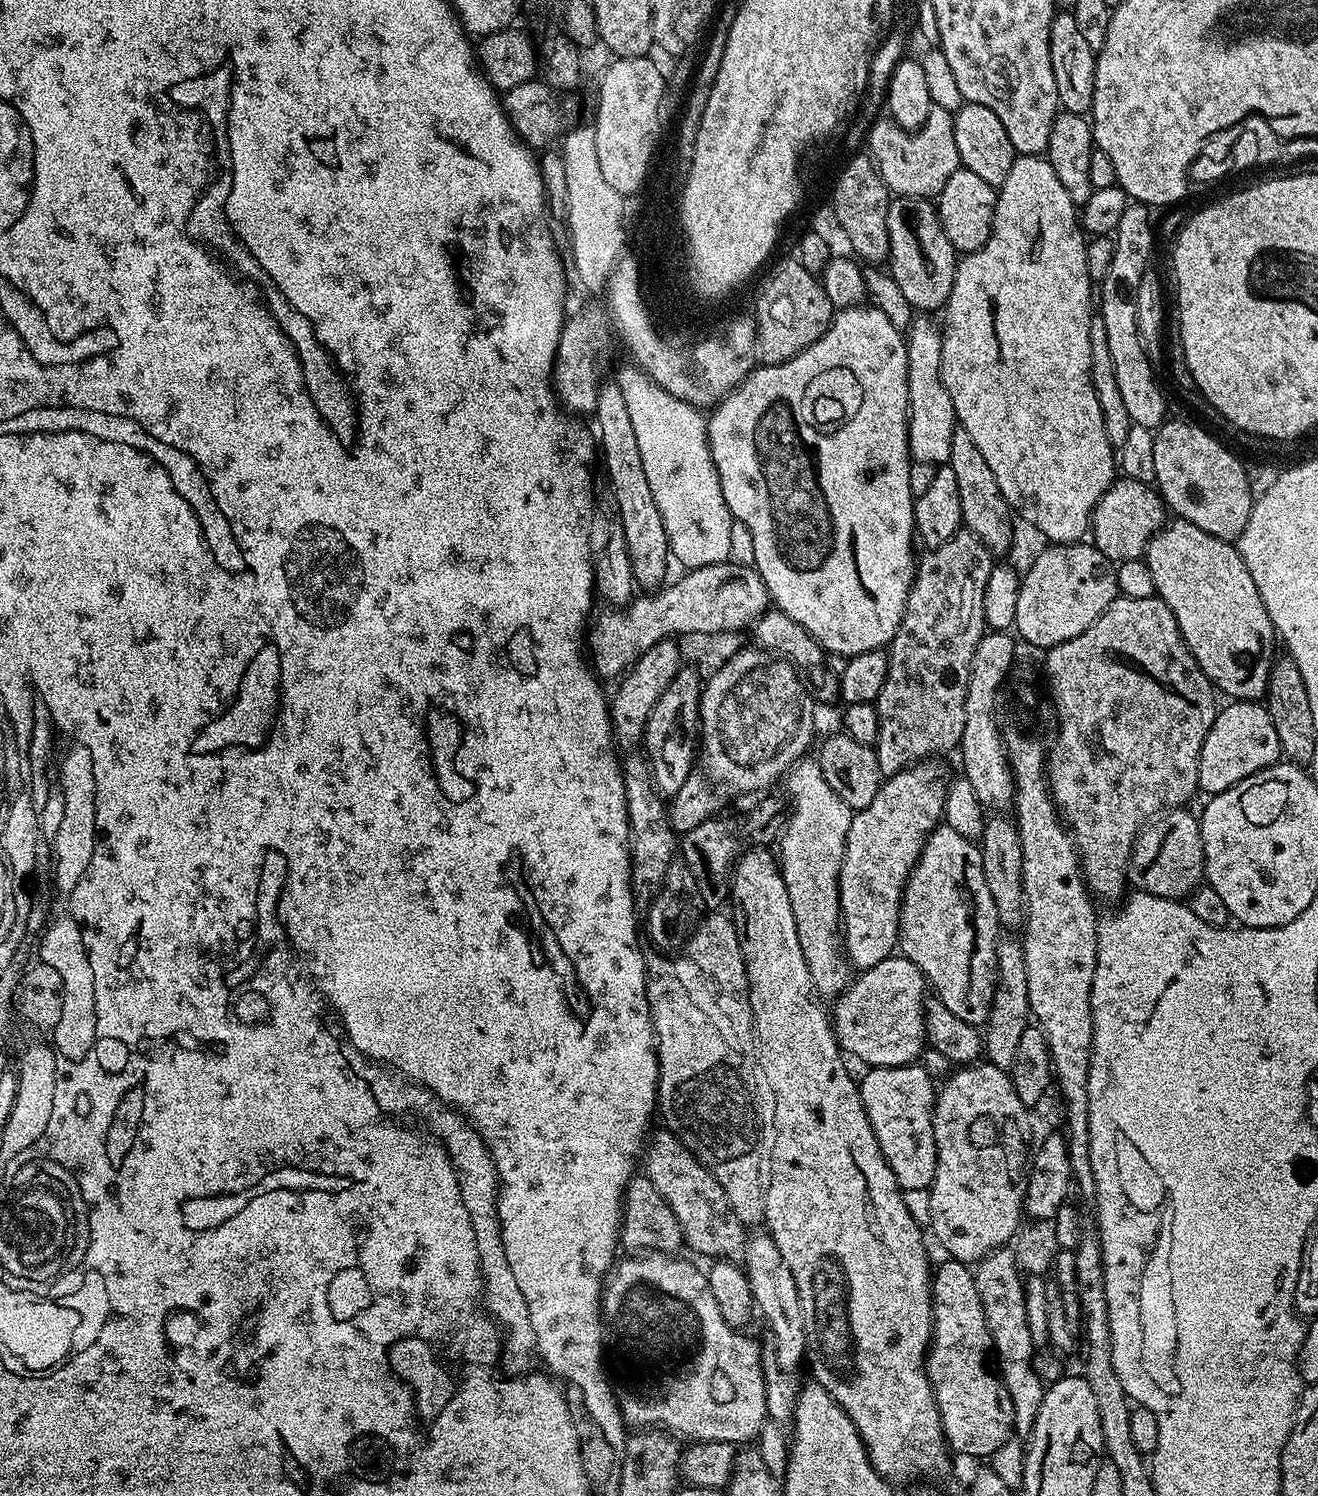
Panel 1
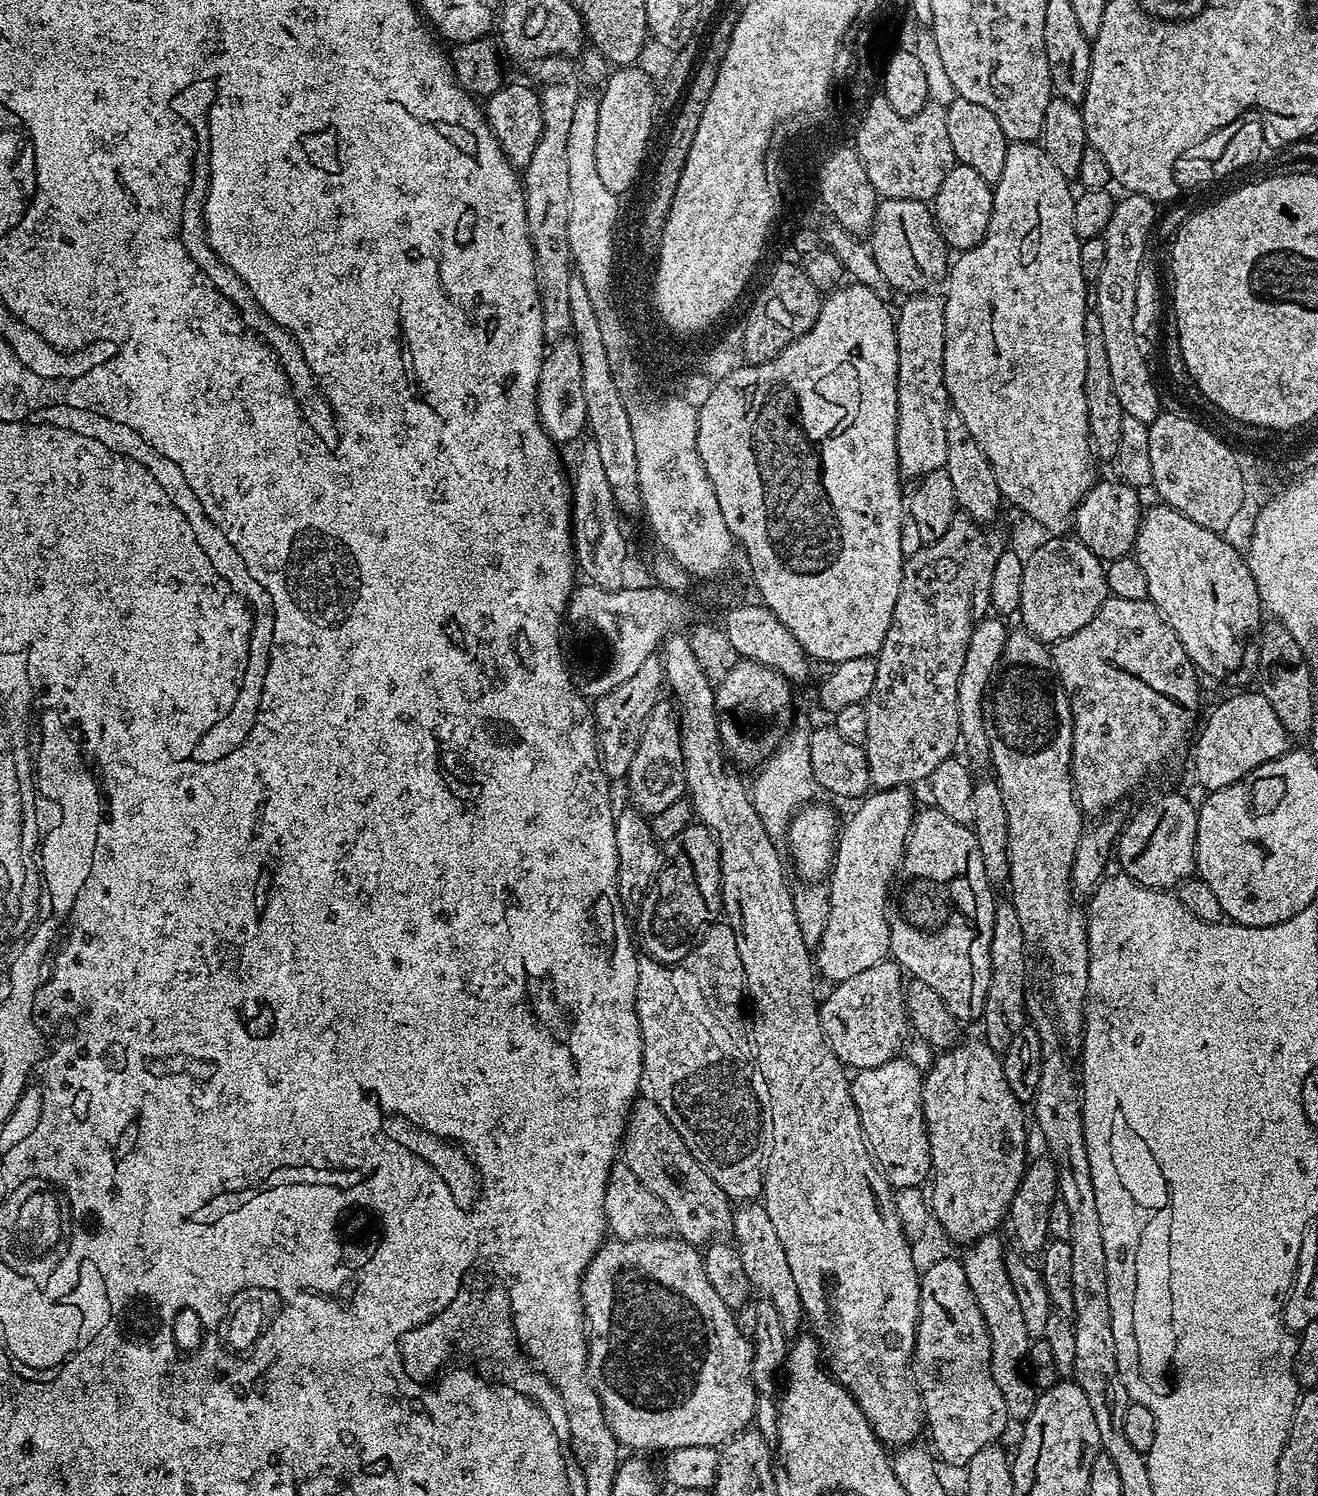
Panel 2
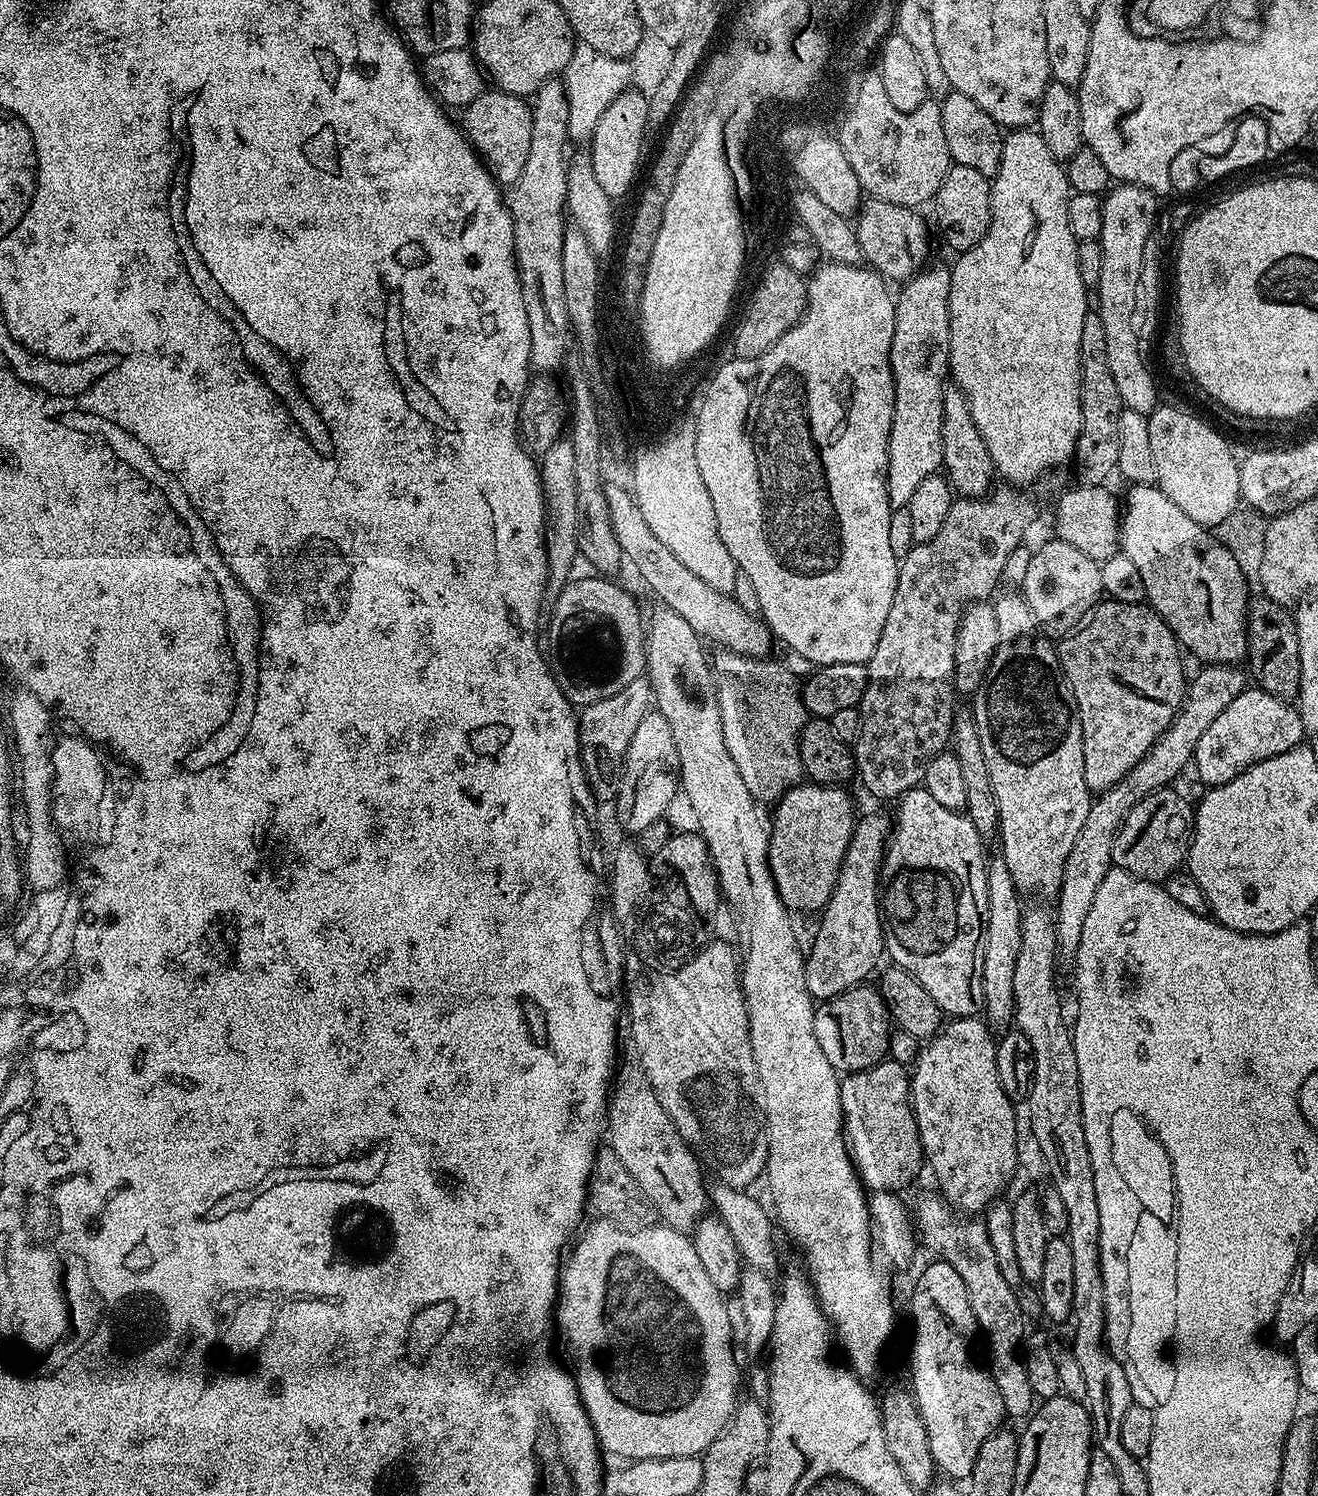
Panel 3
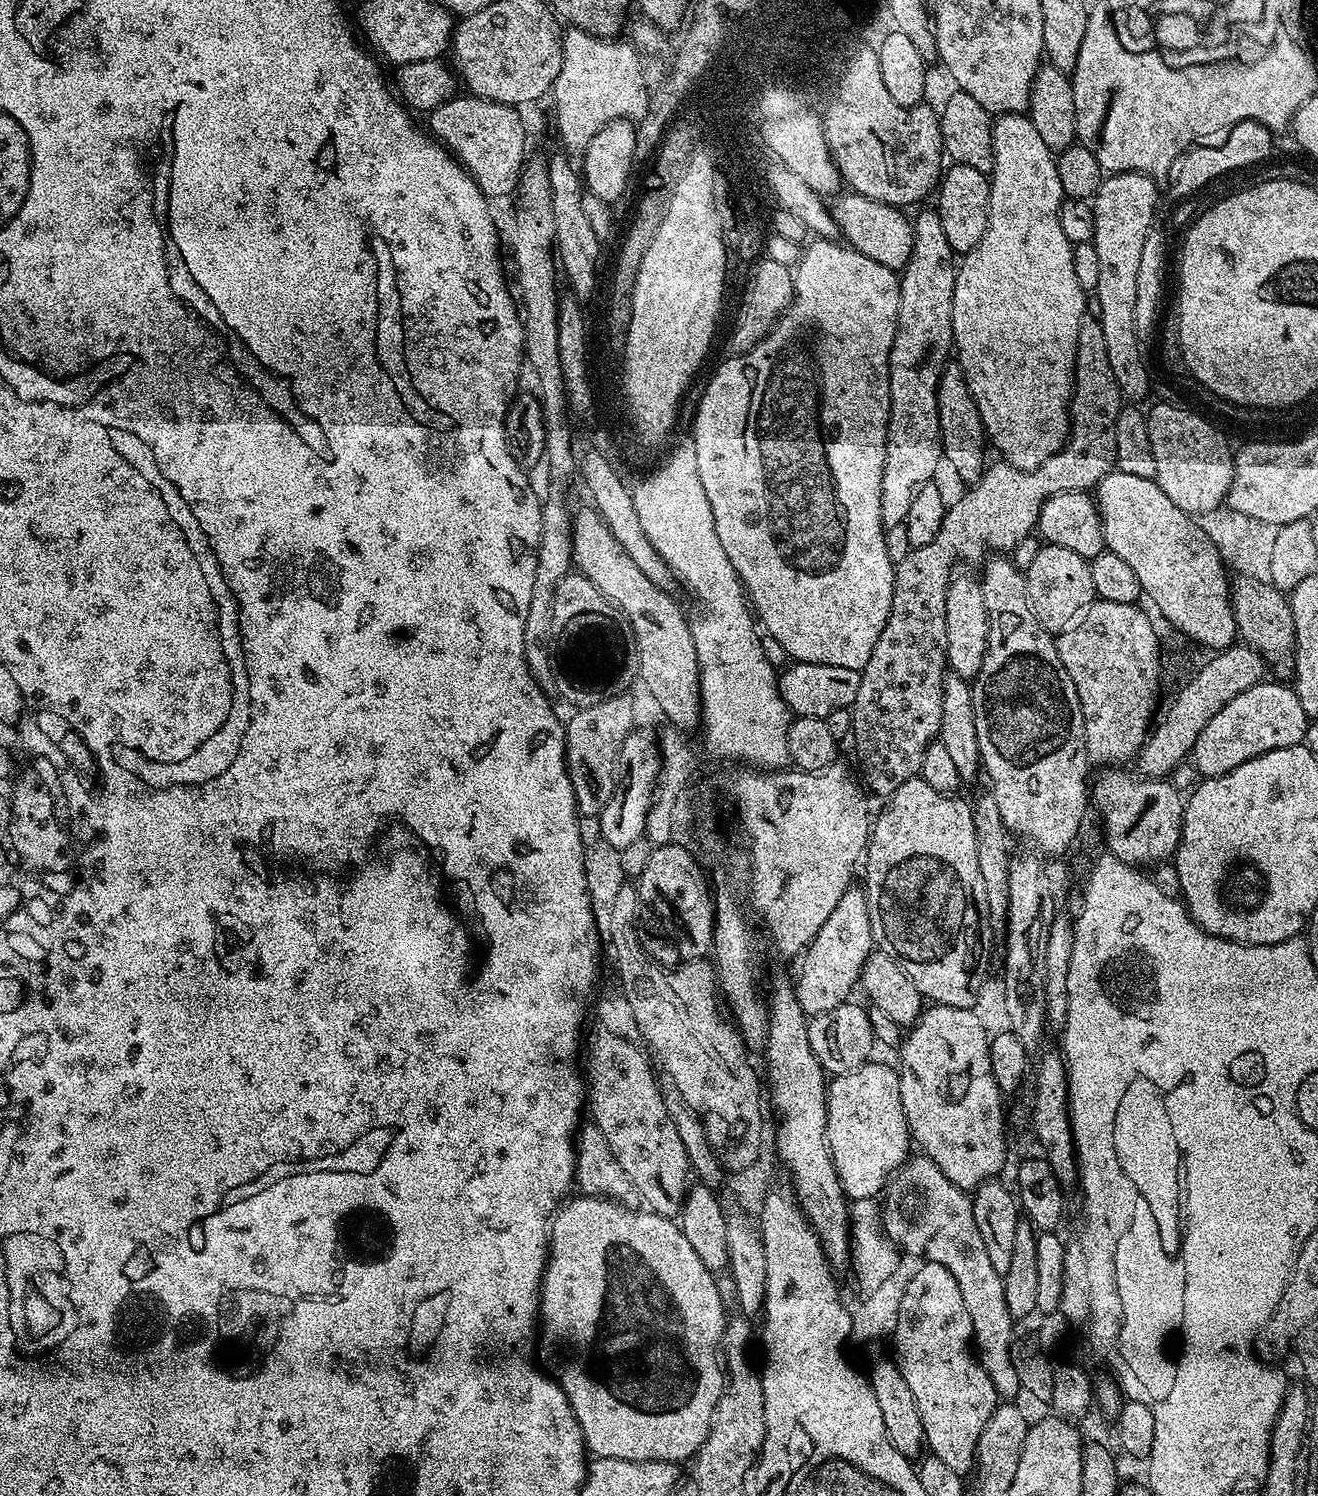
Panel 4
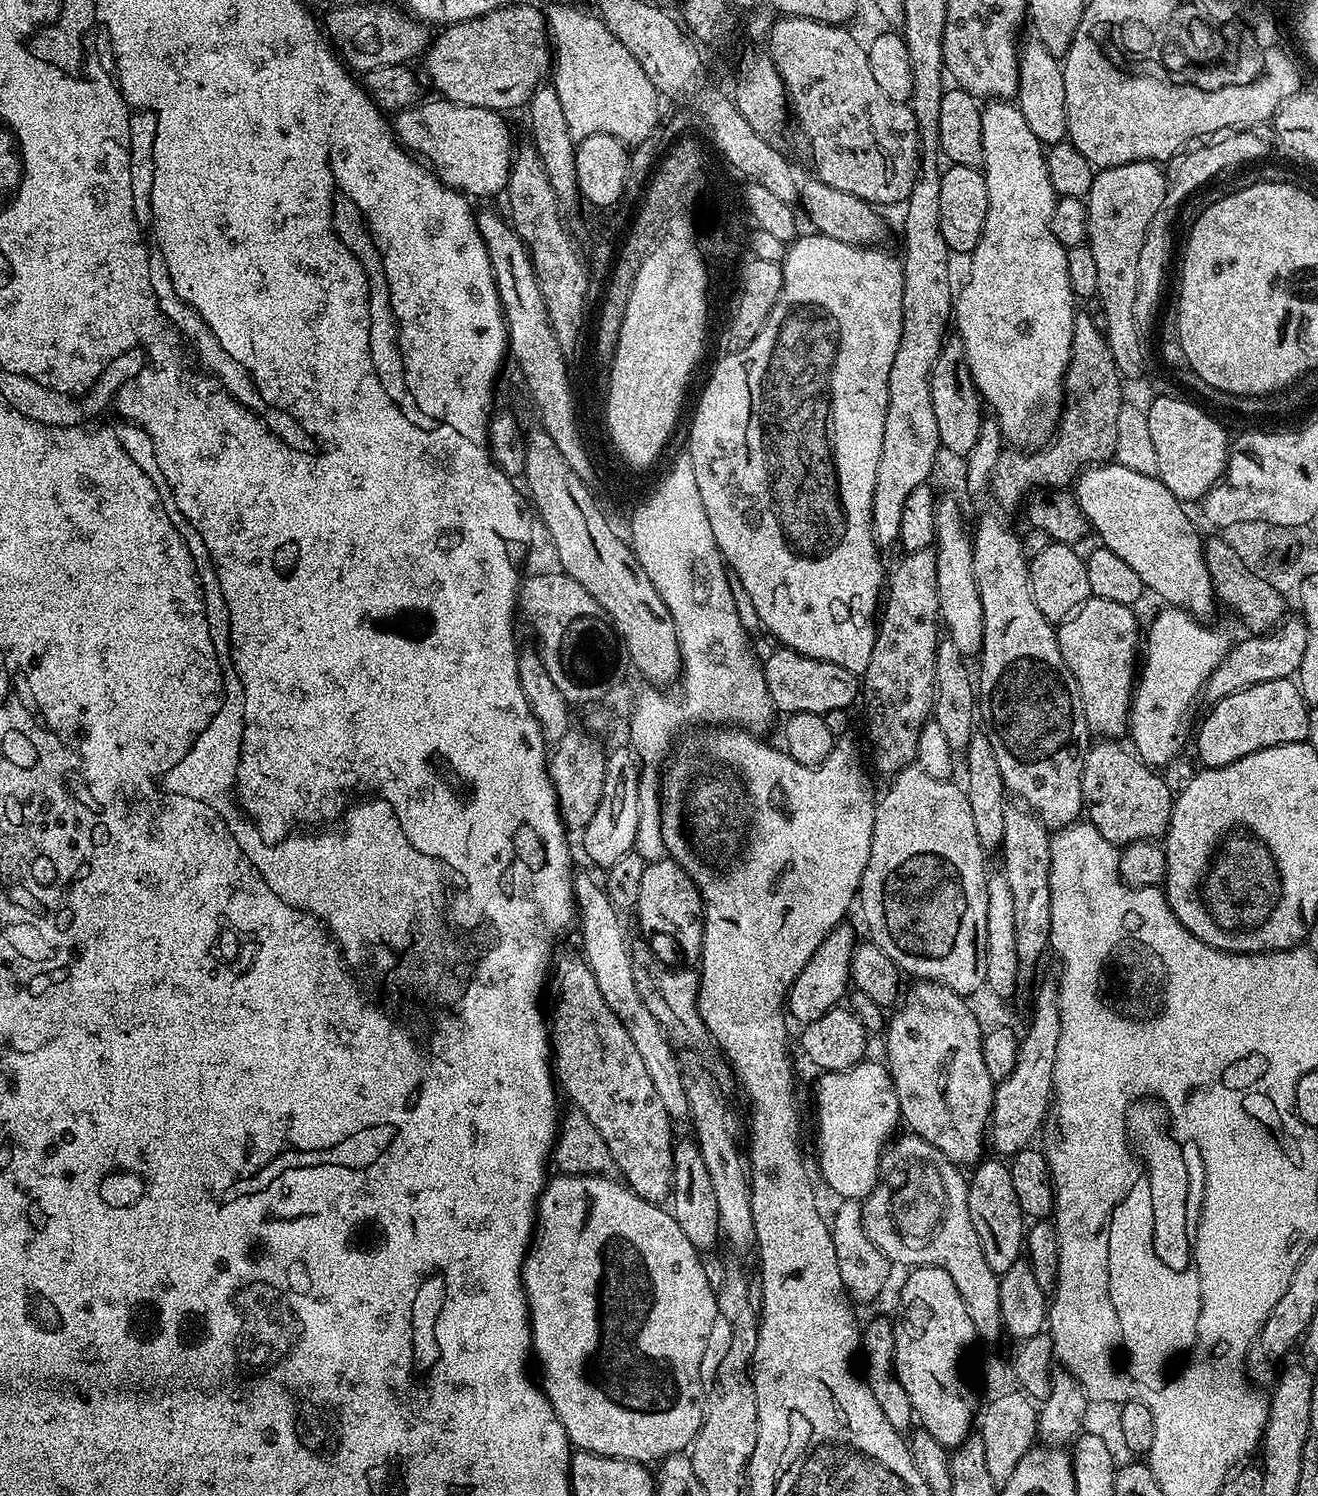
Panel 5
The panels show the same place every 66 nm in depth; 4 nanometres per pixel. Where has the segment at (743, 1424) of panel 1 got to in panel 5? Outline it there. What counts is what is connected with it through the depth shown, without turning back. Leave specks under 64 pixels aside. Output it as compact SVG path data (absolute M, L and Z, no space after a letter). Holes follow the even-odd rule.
M556 1174L553 1180L551 1177L540 1194L534 1236L522 1269L524 1293L528 1295L528 1323L532 1329L531 1351L534 1353L534 1364L540 1367L538 1380L544 1389L544 1396L558 1414L568 1435L569 1445L582 1452L641 1462L659 1462L665 1456L683 1453L699 1434L704 1422L704 1351L708 1348L712 1327L718 1324L717 1289L700 1261L701 1253L690 1242L690 1238L682 1234L682 1226L678 1226L671 1211L643 1200L627 1184L607 1176Z

